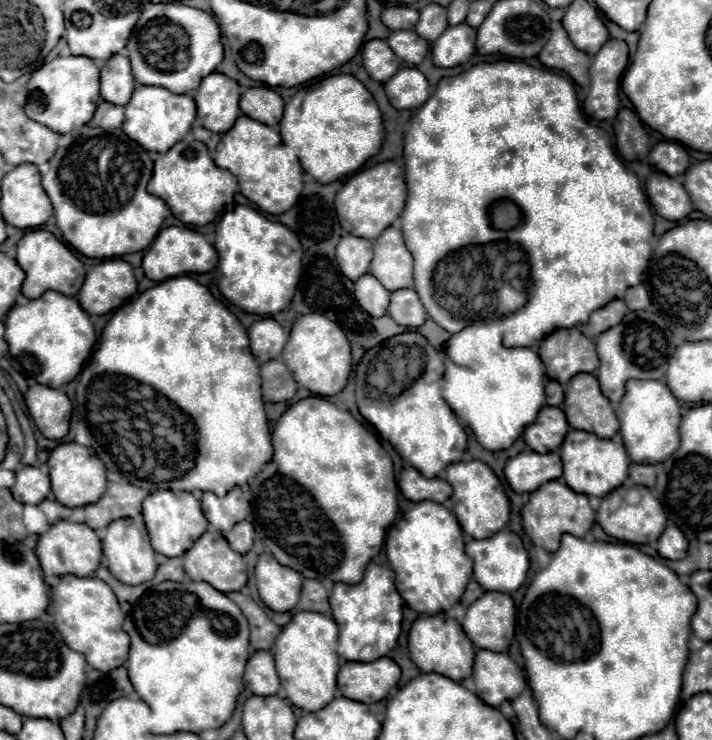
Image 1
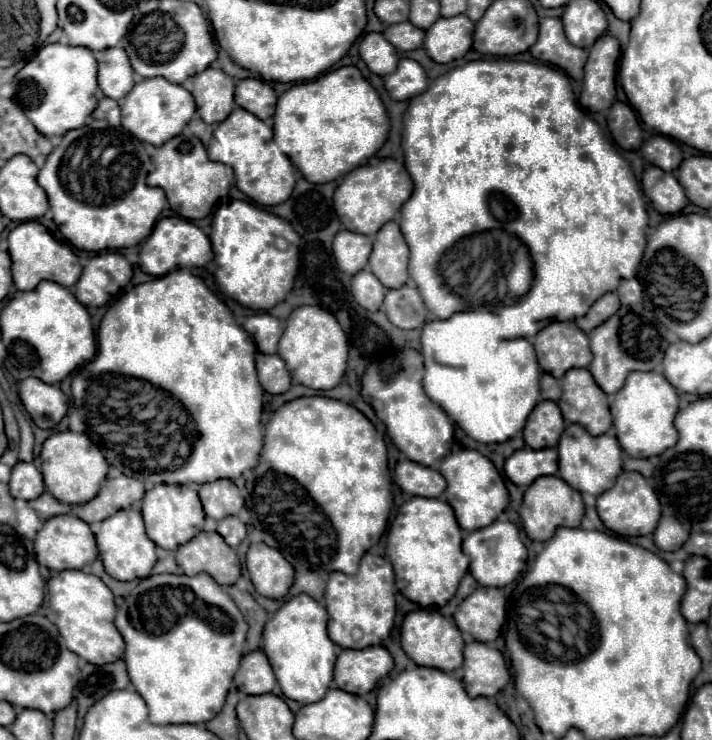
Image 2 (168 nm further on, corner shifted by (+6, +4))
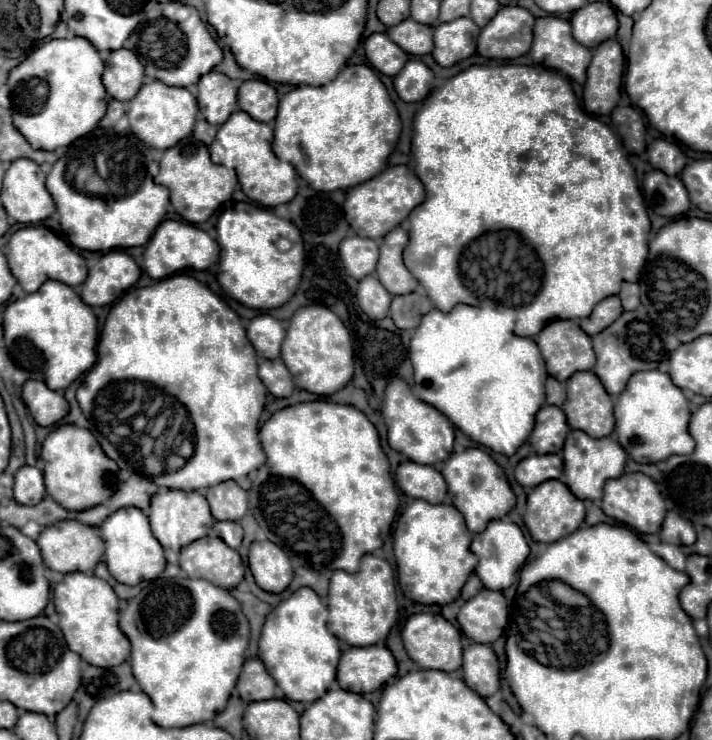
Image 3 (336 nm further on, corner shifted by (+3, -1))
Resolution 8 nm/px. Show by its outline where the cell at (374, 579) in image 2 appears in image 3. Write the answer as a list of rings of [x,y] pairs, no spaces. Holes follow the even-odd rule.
[[[365,554],[361,570],[355,574],[335,570],[329,584],[329,630],[349,646],[373,646],[387,638],[391,626],[398,618],[396,578],[387,560],[373,554]]]

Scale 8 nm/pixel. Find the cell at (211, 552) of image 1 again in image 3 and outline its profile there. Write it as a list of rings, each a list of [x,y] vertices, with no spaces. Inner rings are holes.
[[[201,538],[199,542],[191,542],[191,546],[185,546],[181,550],[179,566],[189,578],[207,578],[209,582],[215,582],[217,586],[227,590],[235,588],[245,574],[245,568],[241,566],[241,556],[233,548],[229,548],[221,538]]]

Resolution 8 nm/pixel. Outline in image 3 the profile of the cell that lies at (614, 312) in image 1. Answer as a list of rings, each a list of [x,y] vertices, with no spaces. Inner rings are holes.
[[[609,296],[605,300],[601,300],[595,310],[591,312],[591,316],[583,318],[579,322],[579,326],[583,328],[585,334],[589,336],[595,336],[599,334],[599,330],[605,330],[611,322],[615,322],[615,318],[619,318],[619,314],[623,312],[623,306],[621,306],[621,300],[617,296]]]

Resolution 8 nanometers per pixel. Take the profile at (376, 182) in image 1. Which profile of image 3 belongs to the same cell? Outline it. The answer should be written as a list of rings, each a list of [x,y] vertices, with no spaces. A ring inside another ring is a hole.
[[[389,166],[371,182],[363,182],[359,186],[353,186],[347,192],[343,212],[349,222],[349,226],[355,230],[355,234],[365,238],[383,238],[391,228],[401,224],[409,212],[419,206],[425,198],[425,190],[421,184],[421,196],[419,196],[419,178],[407,168],[407,166]]]

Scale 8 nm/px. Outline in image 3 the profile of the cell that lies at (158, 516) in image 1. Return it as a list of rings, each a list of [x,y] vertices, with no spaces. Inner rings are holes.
[[[163,490],[151,498],[149,522],[151,522],[151,532],[159,540],[159,544],[163,548],[171,548],[173,552],[179,552],[183,546],[207,536],[215,518],[209,512],[205,496],[185,490]]]

